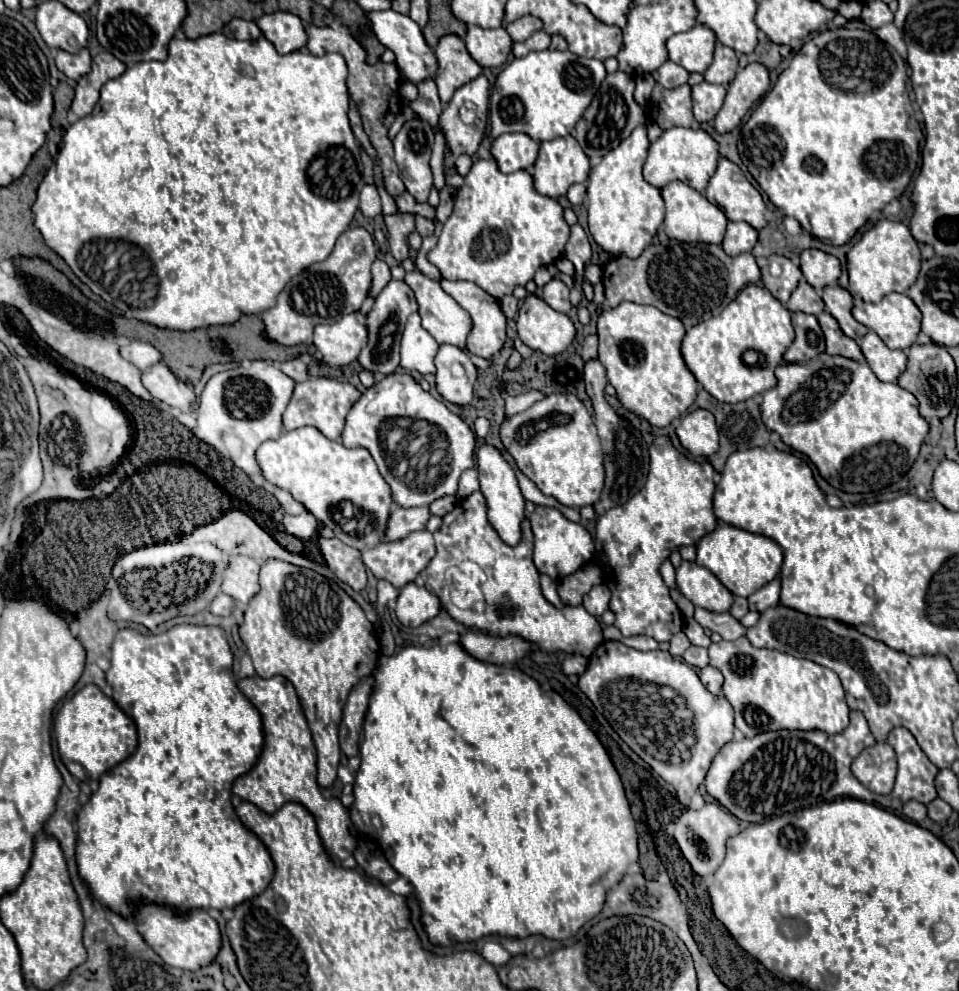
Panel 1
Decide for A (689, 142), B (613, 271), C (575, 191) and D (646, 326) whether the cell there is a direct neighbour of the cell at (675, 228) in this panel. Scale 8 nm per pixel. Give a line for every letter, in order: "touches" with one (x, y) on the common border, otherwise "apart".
A: touches (683, 183)
B: touches (695, 242)
C: apart
D: apart

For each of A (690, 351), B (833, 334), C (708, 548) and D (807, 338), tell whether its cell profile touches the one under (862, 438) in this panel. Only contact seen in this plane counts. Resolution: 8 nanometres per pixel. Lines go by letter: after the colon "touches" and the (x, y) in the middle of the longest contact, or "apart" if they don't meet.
A: touches (775, 379)
B: touches (844, 357)
C: apart
D: touches (803, 362)

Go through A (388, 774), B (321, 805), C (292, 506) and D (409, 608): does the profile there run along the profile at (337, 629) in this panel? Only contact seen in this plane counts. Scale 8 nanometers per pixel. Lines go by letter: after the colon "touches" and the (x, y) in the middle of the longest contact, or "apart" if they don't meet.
A: touches (375, 666)
B: touches (303, 715)
C: apart
D: apart

